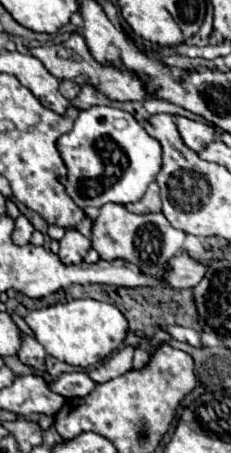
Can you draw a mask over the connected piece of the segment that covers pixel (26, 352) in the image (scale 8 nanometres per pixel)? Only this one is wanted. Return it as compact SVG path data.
M25 333L21 335L21 347L19 347L19 351L17 351L17 357L19 357L25 365L43 371L43 369L45 369L45 355L47 355L45 349L41 347L41 343L39 343L35 337L25 335Z

